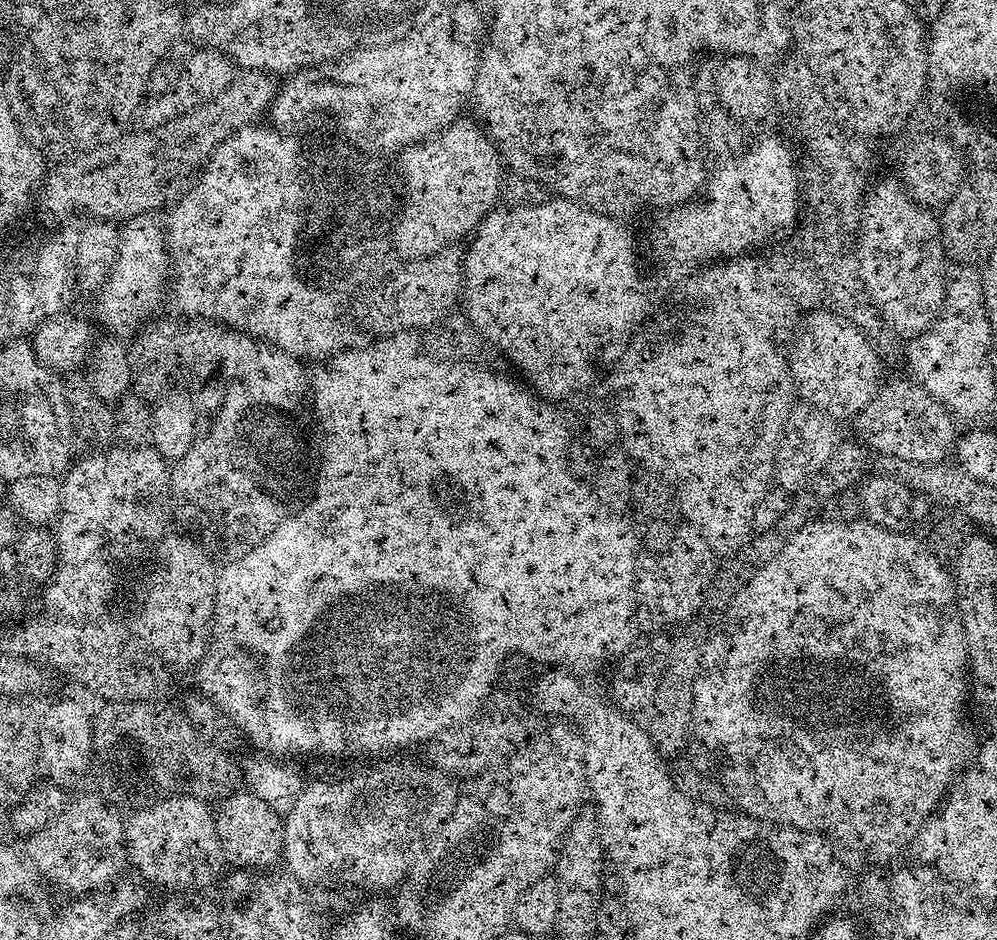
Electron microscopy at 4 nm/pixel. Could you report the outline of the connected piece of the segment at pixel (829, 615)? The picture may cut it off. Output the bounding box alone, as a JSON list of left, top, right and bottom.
[692,518,978,864]

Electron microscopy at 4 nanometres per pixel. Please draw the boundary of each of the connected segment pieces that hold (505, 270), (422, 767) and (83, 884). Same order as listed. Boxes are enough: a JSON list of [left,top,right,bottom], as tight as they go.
[[462,198,656,402],[282,760,458,913],[26,795,129,894]]

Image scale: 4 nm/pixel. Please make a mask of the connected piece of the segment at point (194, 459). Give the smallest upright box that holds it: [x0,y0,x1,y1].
[130,318,322,565]

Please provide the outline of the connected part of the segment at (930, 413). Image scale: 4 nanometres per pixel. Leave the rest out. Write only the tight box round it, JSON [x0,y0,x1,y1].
[854,378,957,464]

